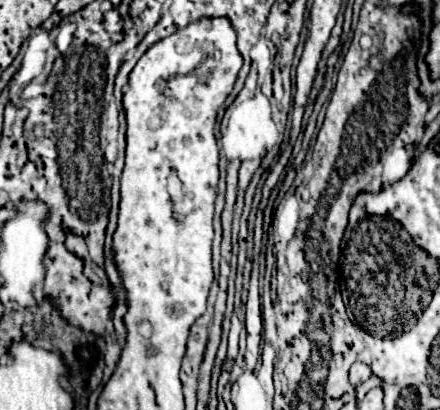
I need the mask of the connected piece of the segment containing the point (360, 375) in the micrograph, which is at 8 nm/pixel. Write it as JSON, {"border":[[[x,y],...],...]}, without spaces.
{"border":[[[353,364],[351,370],[349,370],[349,382],[353,386],[363,384],[369,376],[371,376],[371,368],[369,366],[363,366],[363,364]]]}

